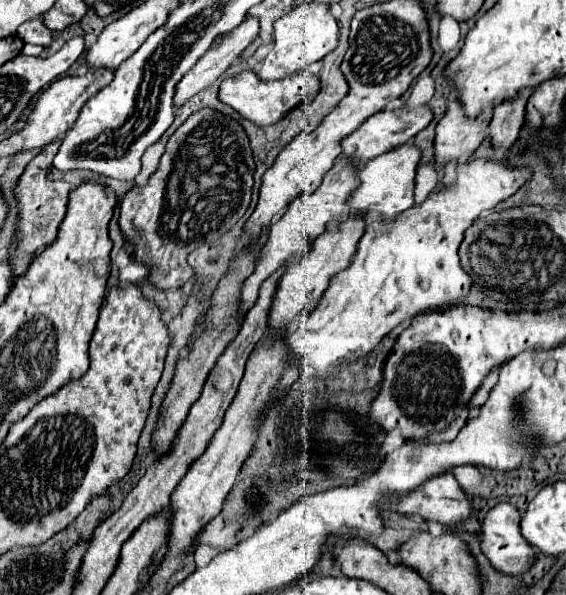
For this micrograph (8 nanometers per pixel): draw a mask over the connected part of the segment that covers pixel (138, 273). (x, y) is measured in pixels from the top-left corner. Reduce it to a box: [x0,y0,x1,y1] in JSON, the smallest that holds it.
[119,262,149,283]

